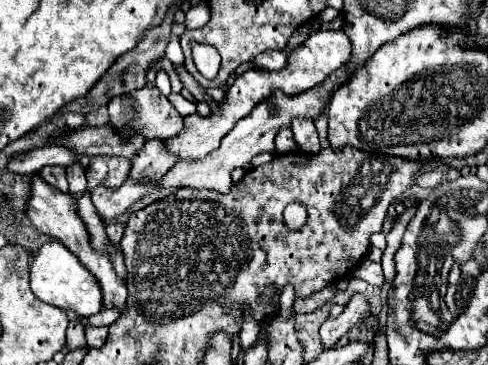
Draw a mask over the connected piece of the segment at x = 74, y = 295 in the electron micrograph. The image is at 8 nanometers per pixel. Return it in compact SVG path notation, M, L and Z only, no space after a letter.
M60 241L46 243L30 263L30 289L38 299L60 307L62 311L74 311L80 317L94 315L102 309L102 289L96 283L96 277L84 269L80 259L72 255Z

